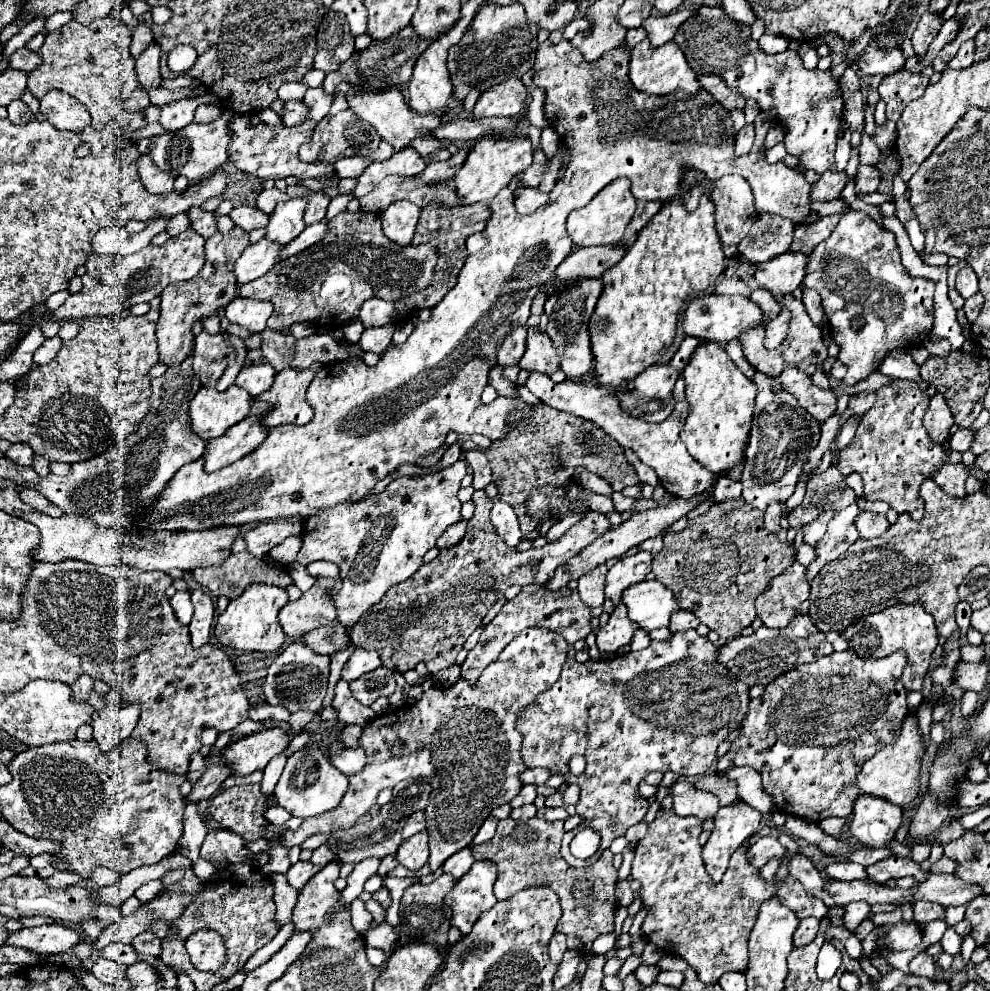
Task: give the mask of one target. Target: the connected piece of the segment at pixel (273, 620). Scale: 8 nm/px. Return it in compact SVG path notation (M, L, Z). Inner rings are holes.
M251 584L245 588L243 596L237 596L229 602L225 612L219 614L215 636L223 646L239 648L239 650L257 650L257 652L277 652L281 644L285 642L285 634L281 630L281 624L277 620L279 610L283 604L287 604L287 592L279 586L267 586L267 584Z

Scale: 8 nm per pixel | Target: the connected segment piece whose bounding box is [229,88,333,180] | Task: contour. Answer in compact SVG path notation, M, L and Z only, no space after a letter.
M309 88L305 92L303 102L309 106L309 120L301 124L299 128L285 128L285 126L251 126L249 116L235 116L233 118L233 138L231 138L231 156L229 160L241 170L251 176L257 176L259 180L269 180L274 178L286 178L297 176L297 178L319 178L325 180L327 176L333 174L331 164L305 164L297 156L297 148L301 144L311 141L313 128L323 120L323 116L329 112L333 96L325 94L323 88Z

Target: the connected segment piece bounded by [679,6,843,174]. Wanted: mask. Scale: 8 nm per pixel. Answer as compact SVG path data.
M703 6L691 20L679 26L679 48L697 76L721 76L731 92L757 100L761 112L771 112L785 128L785 148L799 158L799 170L835 172L835 140L843 122L843 98L839 82L823 70L805 70L799 54L787 48L781 54L765 54L751 38L751 28L735 24L721 8Z

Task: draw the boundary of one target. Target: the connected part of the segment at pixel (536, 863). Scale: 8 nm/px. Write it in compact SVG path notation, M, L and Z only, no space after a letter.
M505 818L499 822L491 842L469 848L475 860L491 860L497 864L497 880L493 888L497 900L511 898L515 892L523 890L525 884L549 884L559 894L563 908L557 930L567 936L567 948L577 950L579 954L587 954L591 952L591 944L599 934L613 932L613 916L617 910L617 900L613 894L617 882L613 852L607 848L601 858L589 868L573 868L559 854L561 838L561 820L547 822L531 818L527 822L517 822L513 818Z

